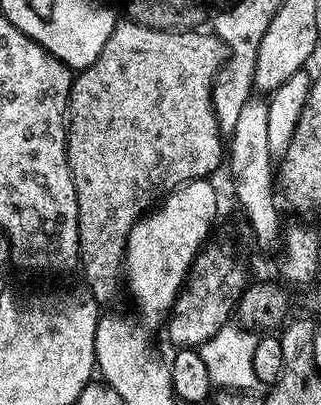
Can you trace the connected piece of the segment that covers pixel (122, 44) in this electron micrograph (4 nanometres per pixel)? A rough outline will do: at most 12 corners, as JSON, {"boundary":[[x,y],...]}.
{"boundary":[[117,22],[73,78],[79,274],[226,159],[204,29]]}

